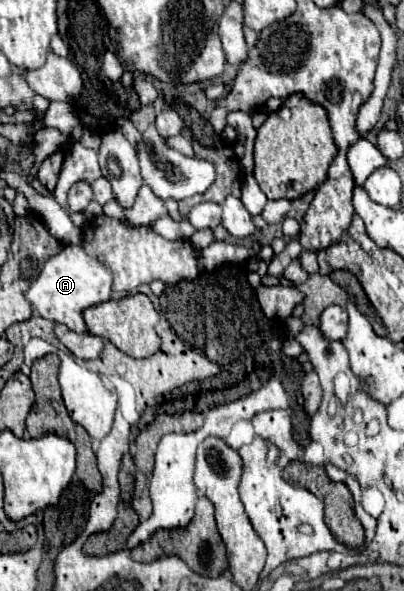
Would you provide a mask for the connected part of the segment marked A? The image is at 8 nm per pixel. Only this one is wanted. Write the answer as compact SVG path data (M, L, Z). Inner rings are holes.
M64 246L58 254L46 260L42 272L26 292L32 308L46 320L66 324L70 330L82 334L88 330L82 312L88 306L112 298L112 272L98 258L88 256L82 246Z

